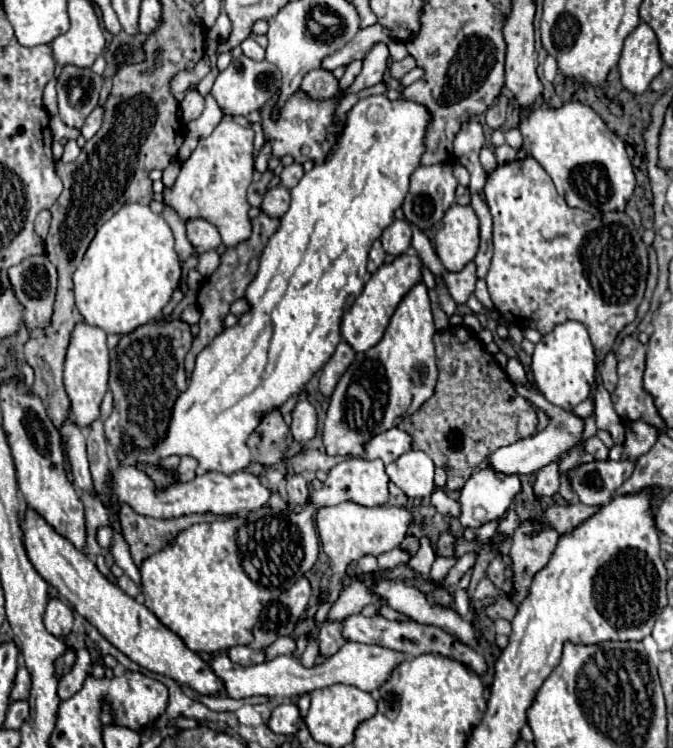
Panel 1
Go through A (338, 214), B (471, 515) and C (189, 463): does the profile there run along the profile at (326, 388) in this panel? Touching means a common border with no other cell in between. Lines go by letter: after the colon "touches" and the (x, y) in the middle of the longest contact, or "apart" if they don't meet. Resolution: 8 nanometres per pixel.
A: touches (331, 355)
B: apart
C: apart

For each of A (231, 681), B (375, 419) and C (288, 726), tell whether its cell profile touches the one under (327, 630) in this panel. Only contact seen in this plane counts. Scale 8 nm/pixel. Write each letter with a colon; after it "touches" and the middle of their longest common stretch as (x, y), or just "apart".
A: touches (334, 652)
B: apart
C: apart

